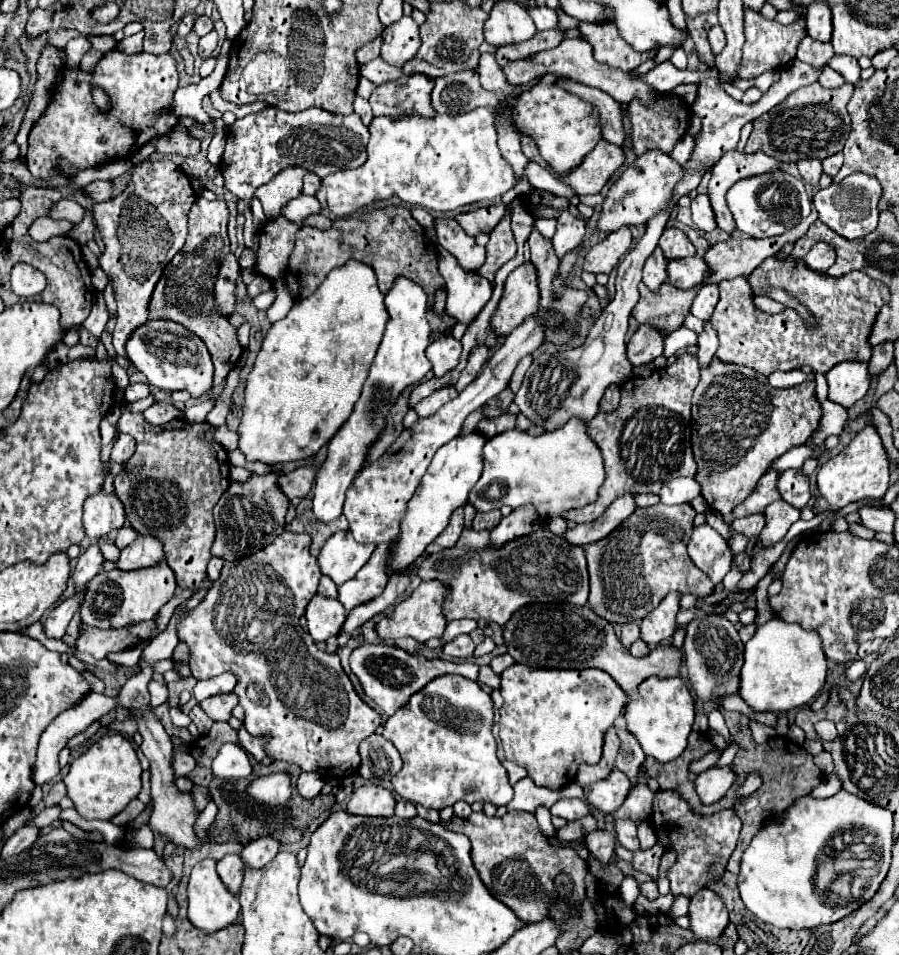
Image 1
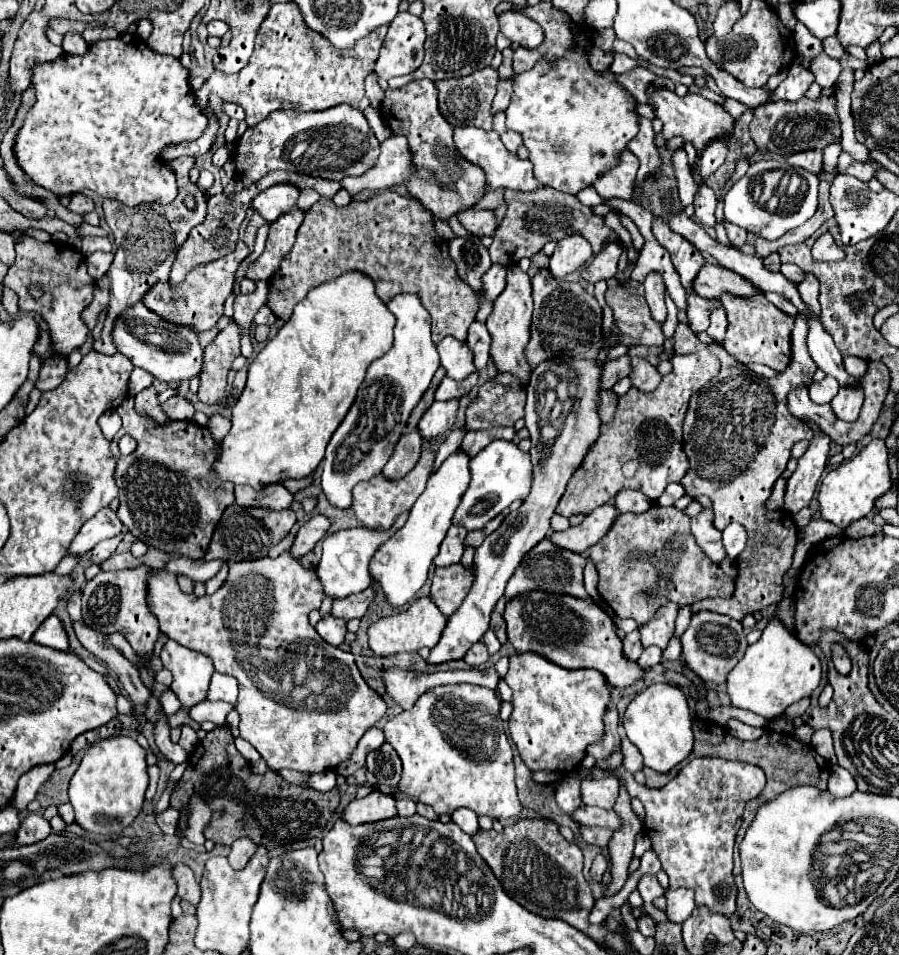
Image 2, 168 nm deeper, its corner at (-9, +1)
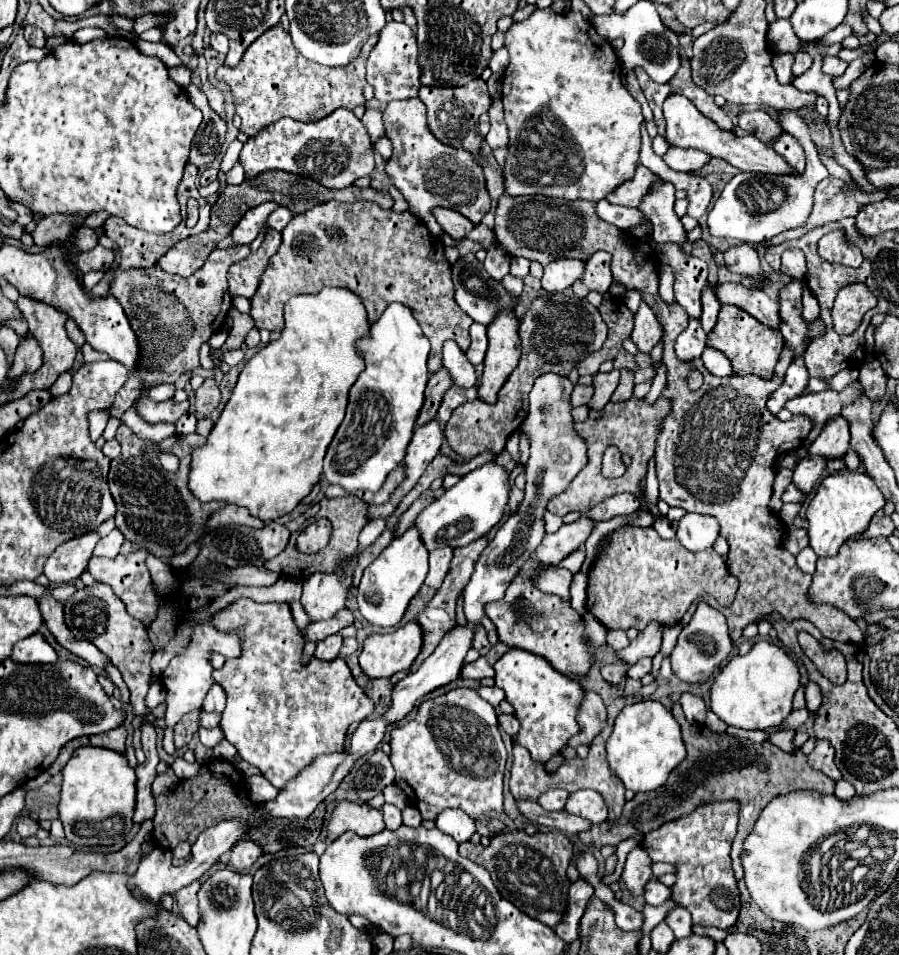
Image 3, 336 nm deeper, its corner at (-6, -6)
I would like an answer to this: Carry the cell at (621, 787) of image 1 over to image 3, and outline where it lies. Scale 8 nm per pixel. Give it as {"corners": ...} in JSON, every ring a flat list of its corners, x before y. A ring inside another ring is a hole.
{"corners":[[578,790,576,794,570,794,566,802,566,812,582,816,586,820,592,820,594,824,600,824,608,816,608,808,604,804,604,798,596,794,594,790]]}

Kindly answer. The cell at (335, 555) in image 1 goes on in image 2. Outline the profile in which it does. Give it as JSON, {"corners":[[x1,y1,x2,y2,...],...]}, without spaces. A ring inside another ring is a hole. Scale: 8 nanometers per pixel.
{"corners":[[409,512,402,513,395,521,393,527,389,531,371,531,371,529,343,529,337,531,329,537,325,537,323,541,323,557,315,569,317,579,323,585,323,593,325,597,331,599,343,599,347,595,359,593,363,589,367,589,371,585,371,575,367,573,367,563,371,561,375,549,379,549,379,545,388,539,400,529,408,519]]}

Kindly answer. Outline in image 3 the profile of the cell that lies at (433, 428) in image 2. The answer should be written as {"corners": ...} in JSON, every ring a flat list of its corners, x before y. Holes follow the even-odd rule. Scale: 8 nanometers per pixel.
{"corners":[[432,420,432,422,414,430,414,436,408,444,406,458,404,458,406,480,394,490,394,494,390,496,390,500,386,504,368,506,368,516,370,518,390,516,398,508,400,500,416,486,416,482,422,476,422,472,426,470,426,466,436,458,436,454,440,452,442,442,444,442,444,432,442,432,442,426,440,426,438,420]]}

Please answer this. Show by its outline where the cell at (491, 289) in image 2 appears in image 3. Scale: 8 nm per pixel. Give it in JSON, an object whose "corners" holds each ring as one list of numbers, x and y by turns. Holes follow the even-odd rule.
{"corners":[[492,246,492,248,488,248,488,256,484,260,484,268,496,282,500,282,508,274,510,258,508,258,508,254,504,250,500,250,498,246]]}

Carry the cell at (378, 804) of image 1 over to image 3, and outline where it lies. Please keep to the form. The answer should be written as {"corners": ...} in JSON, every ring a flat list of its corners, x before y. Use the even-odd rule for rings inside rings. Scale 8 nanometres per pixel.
{"corners":[[340,802,328,822,328,842,336,840,344,832,352,830,358,836,372,836,386,828,382,812,368,804]]}

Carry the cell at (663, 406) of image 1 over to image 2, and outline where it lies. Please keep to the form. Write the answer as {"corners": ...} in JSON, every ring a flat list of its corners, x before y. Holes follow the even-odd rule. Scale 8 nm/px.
{"corners":[[701,349,689,355,675,355,671,359,671,373,665,375,659,387,651,393,629,389,617,399,617,411,609,423,601,425,601,437,591,447,591,453,583,461,581,469,569,481,565,495,557,505,557,513,571,517,575,513,591,513,595,507,609,503,619,489,637,489,651,501,657,501,665,487,673,481,681,481,687,471,687,457,683,457,681,425,687,411,687,403,695,391,719,373,719,361,713,353],[637,461,637,471,631,479,623,475,623,465]]}

